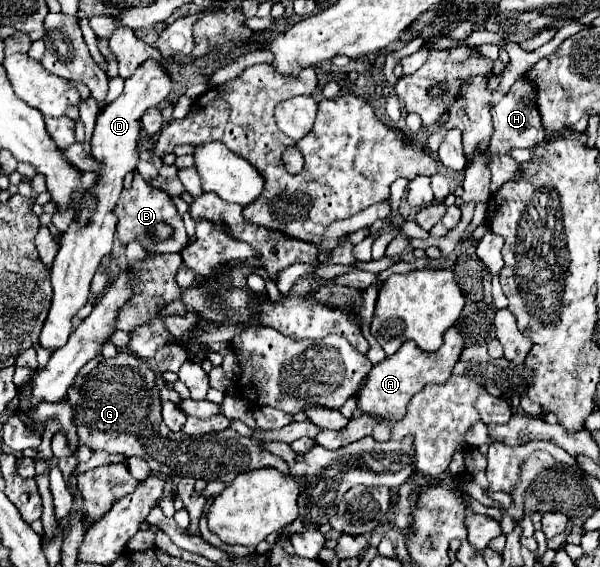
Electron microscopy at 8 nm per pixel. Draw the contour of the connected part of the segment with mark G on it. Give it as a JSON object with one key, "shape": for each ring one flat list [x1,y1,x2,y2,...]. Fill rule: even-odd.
{"shape":[[120,352,110,360,102,360,84,380,84,386,80,390,80,400,76,404,76,424,78,424,78,436,80,442,86,444,92,450,106,450,112,454,122,454,122,456,140,456,148,462,152,474,164,474,170,478,194,478,194,480,220,480,220,482,232,482,238,474,256,470,256,468,276,468,284,474,288,474,288,464,280,458,270,454,268,450,260,448,260,444,252,442,252,438,240,436,236,430,226,428,222,432,214,434,200,434,200,436,188,436,180,432,168,430,162,422,160,414,160,396,158,388,154,386,154,372,150,366,132,354]]}

